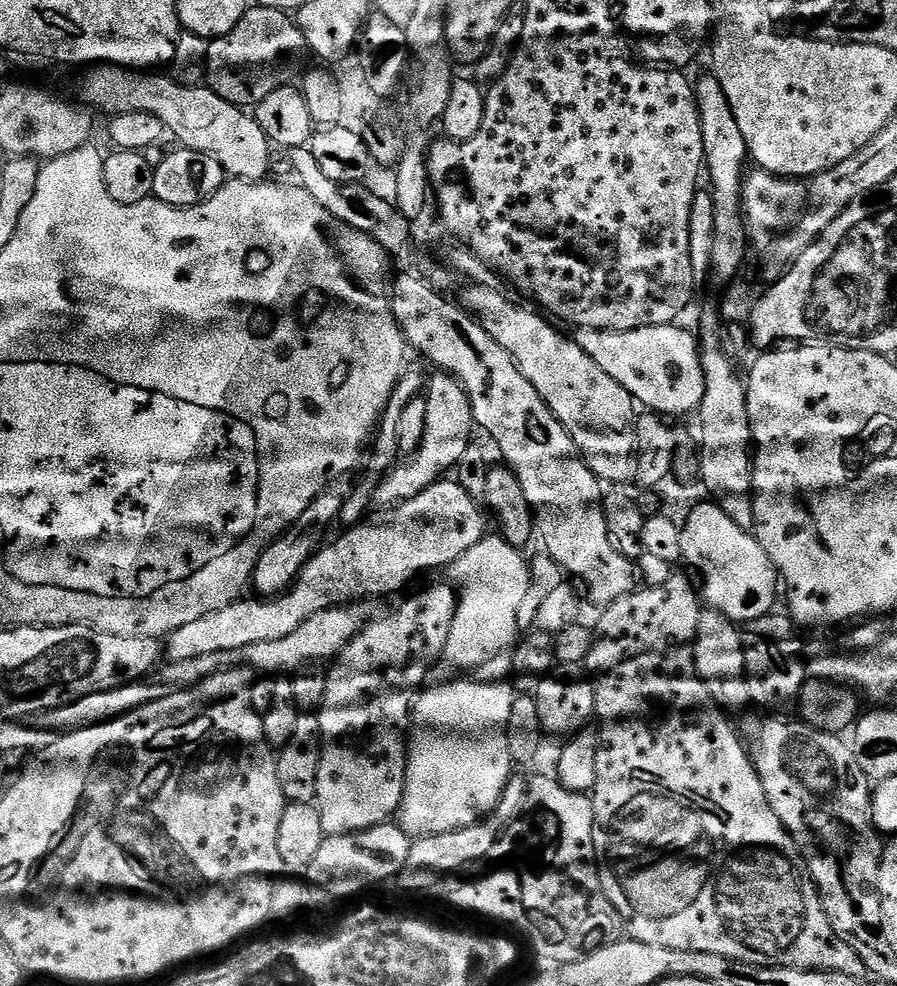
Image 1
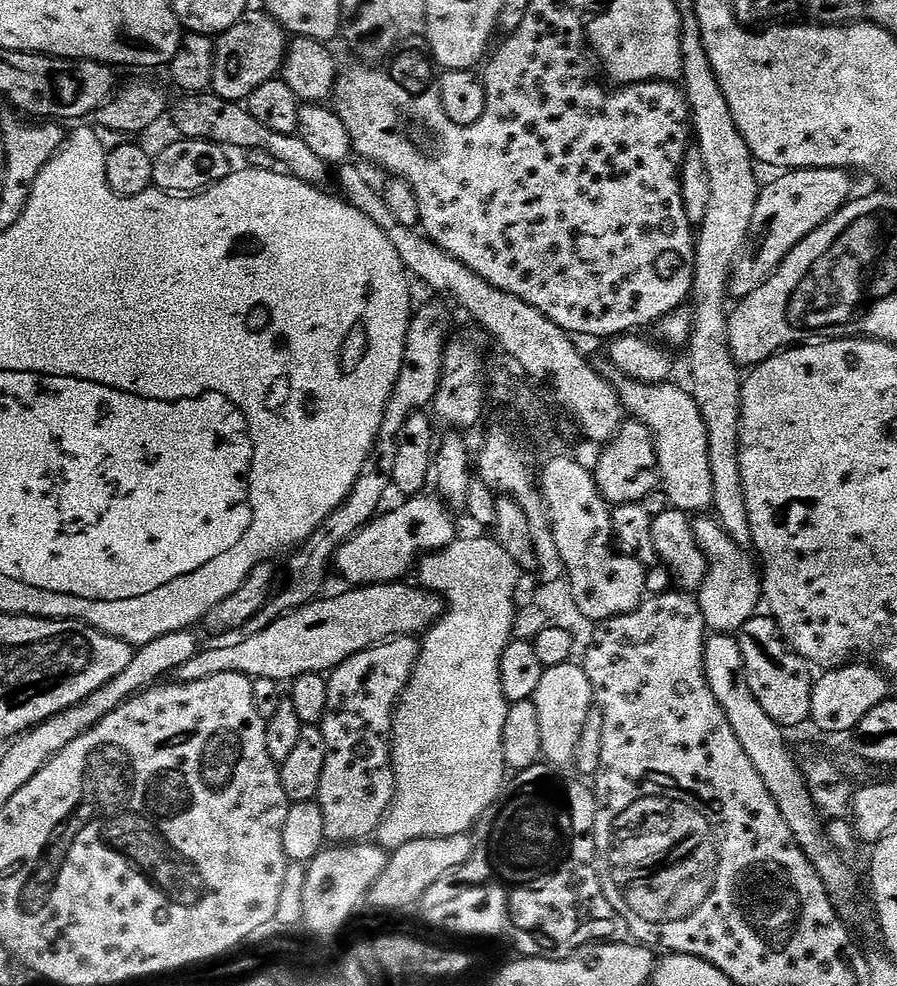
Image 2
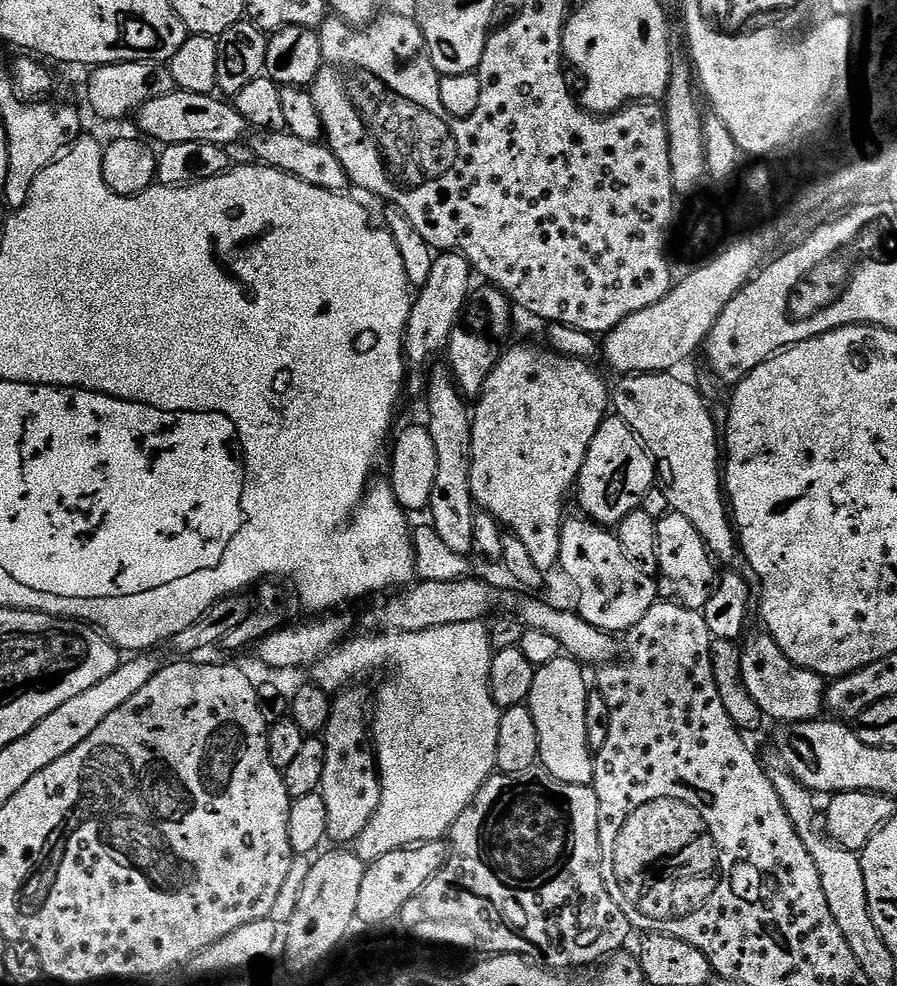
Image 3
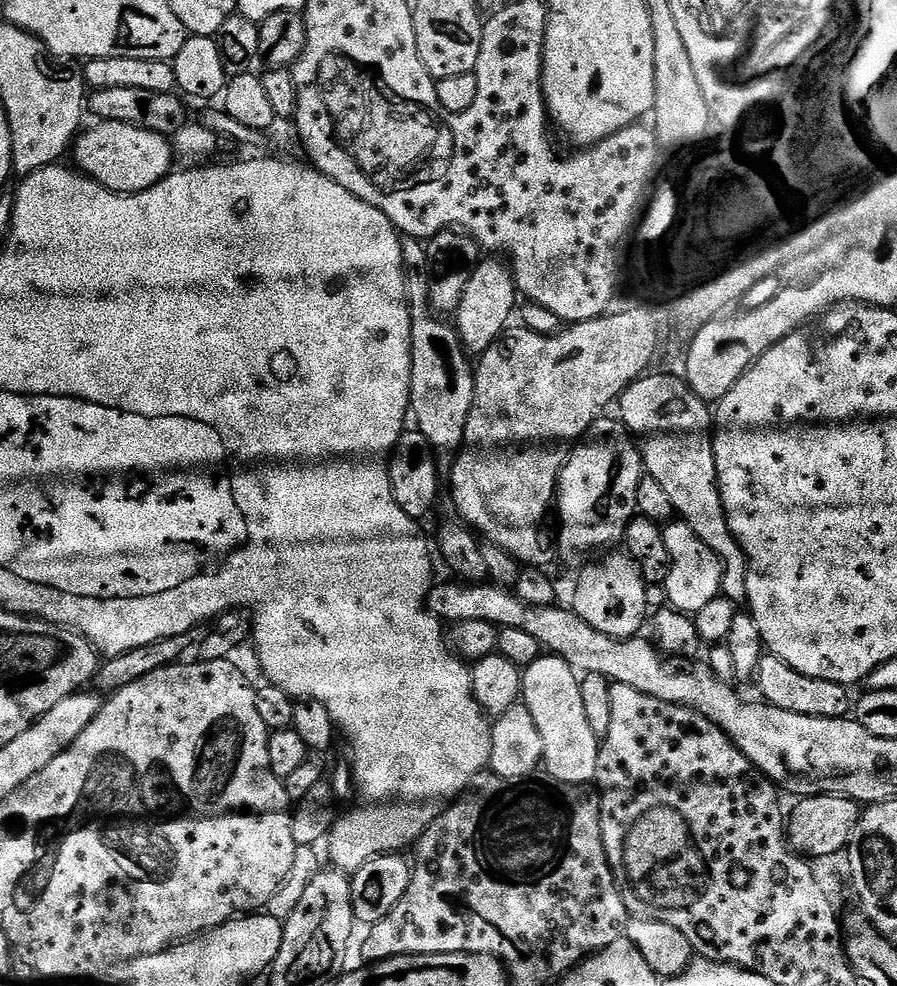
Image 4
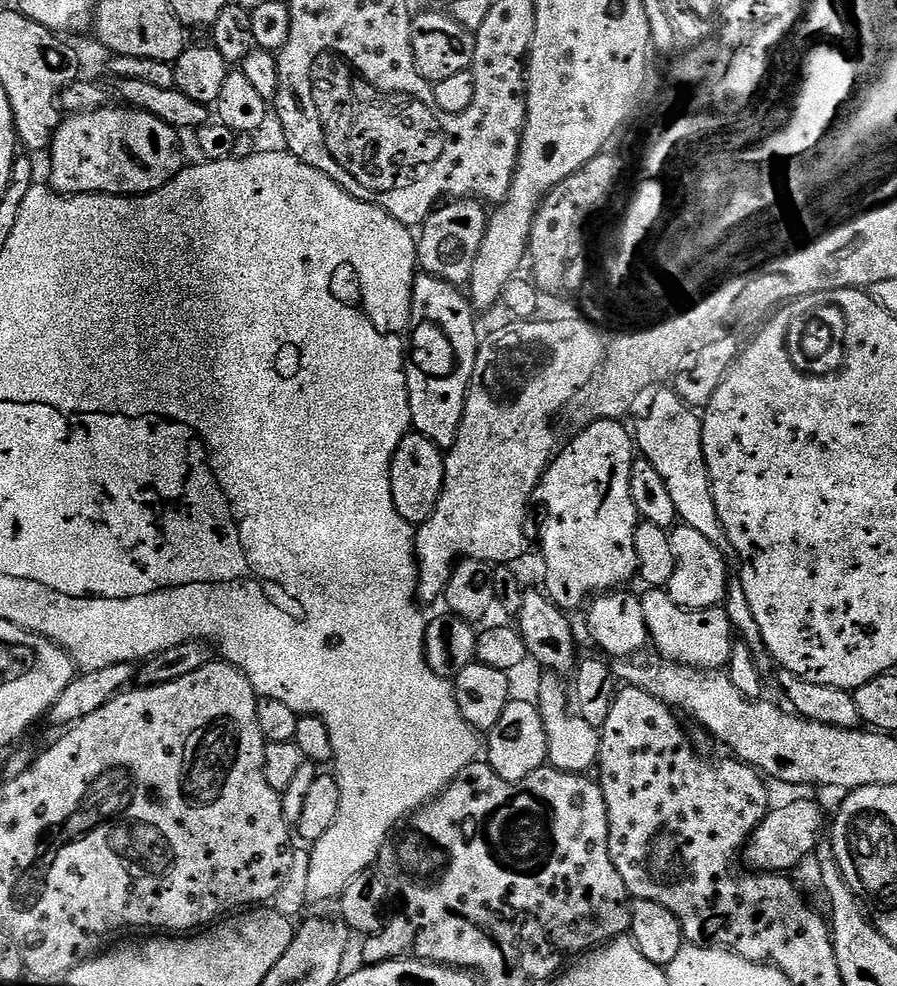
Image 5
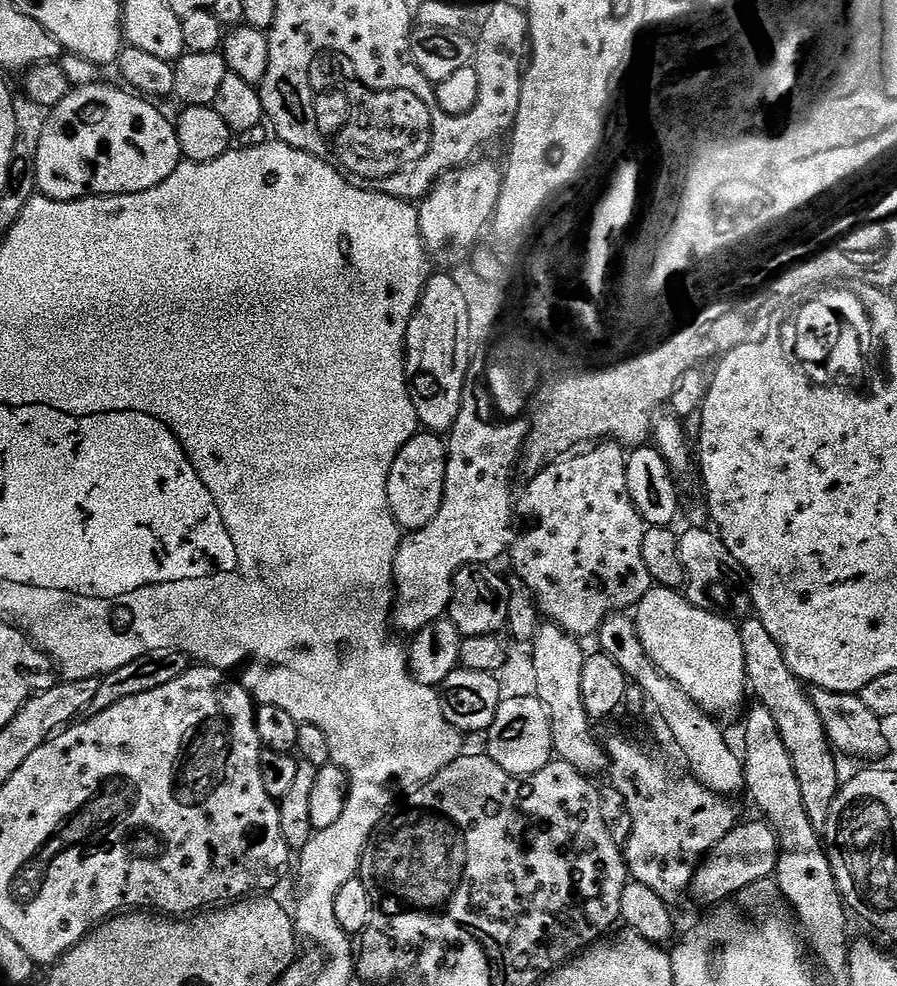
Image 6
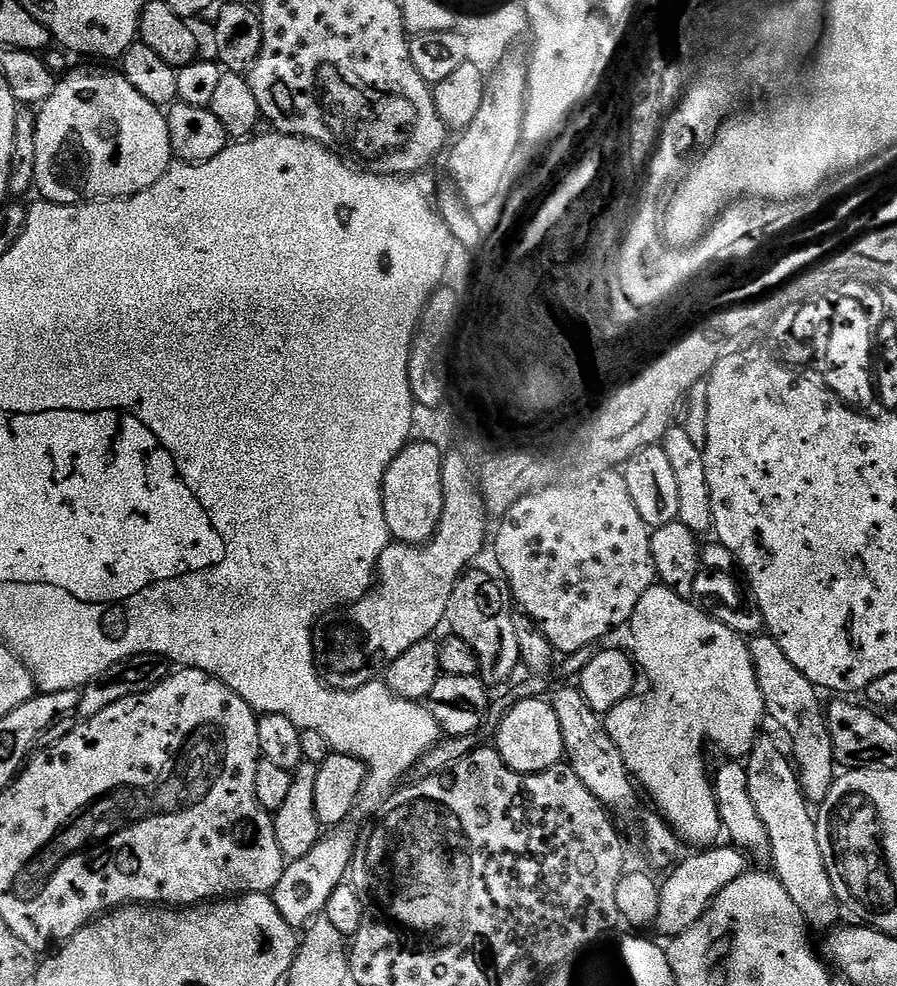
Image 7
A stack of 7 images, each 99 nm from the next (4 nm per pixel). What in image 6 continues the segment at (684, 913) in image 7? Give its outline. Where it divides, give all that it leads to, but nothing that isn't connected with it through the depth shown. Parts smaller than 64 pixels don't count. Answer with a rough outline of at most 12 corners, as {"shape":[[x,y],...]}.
{"shape":[[764,818],[737,823],[696,868],[690,896],[720,906],[775,877]]}

